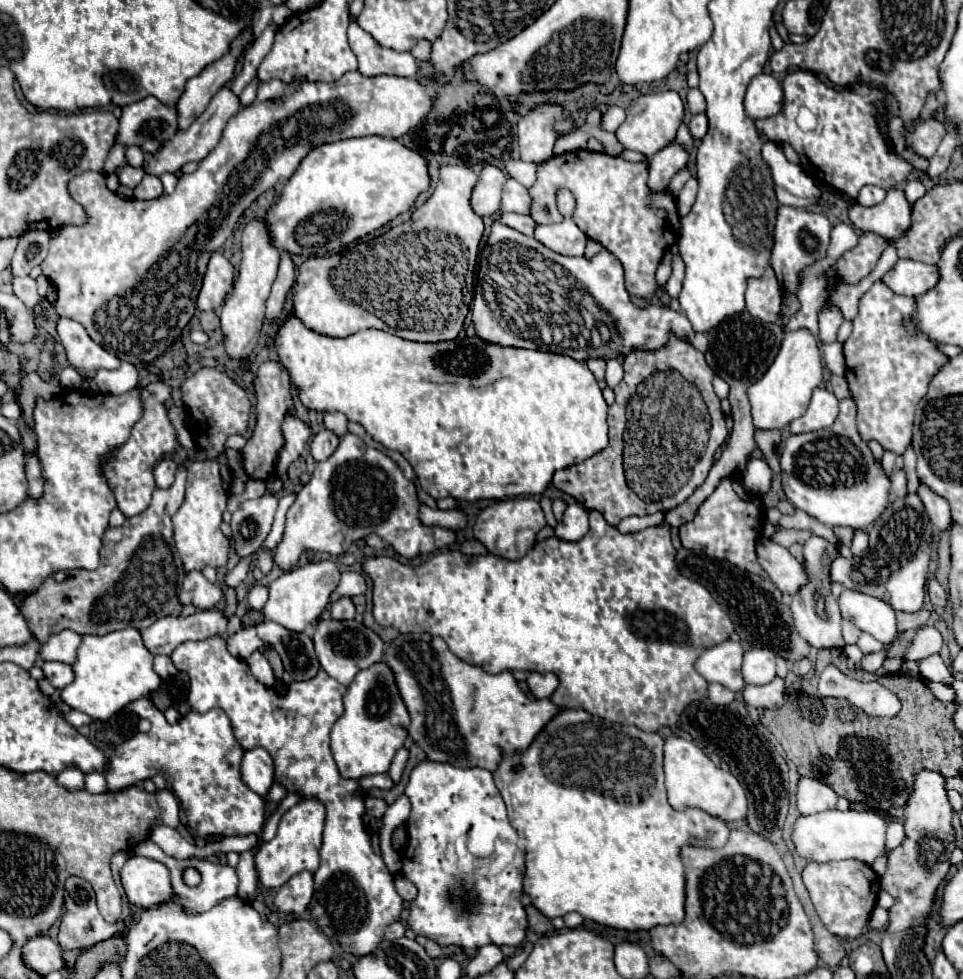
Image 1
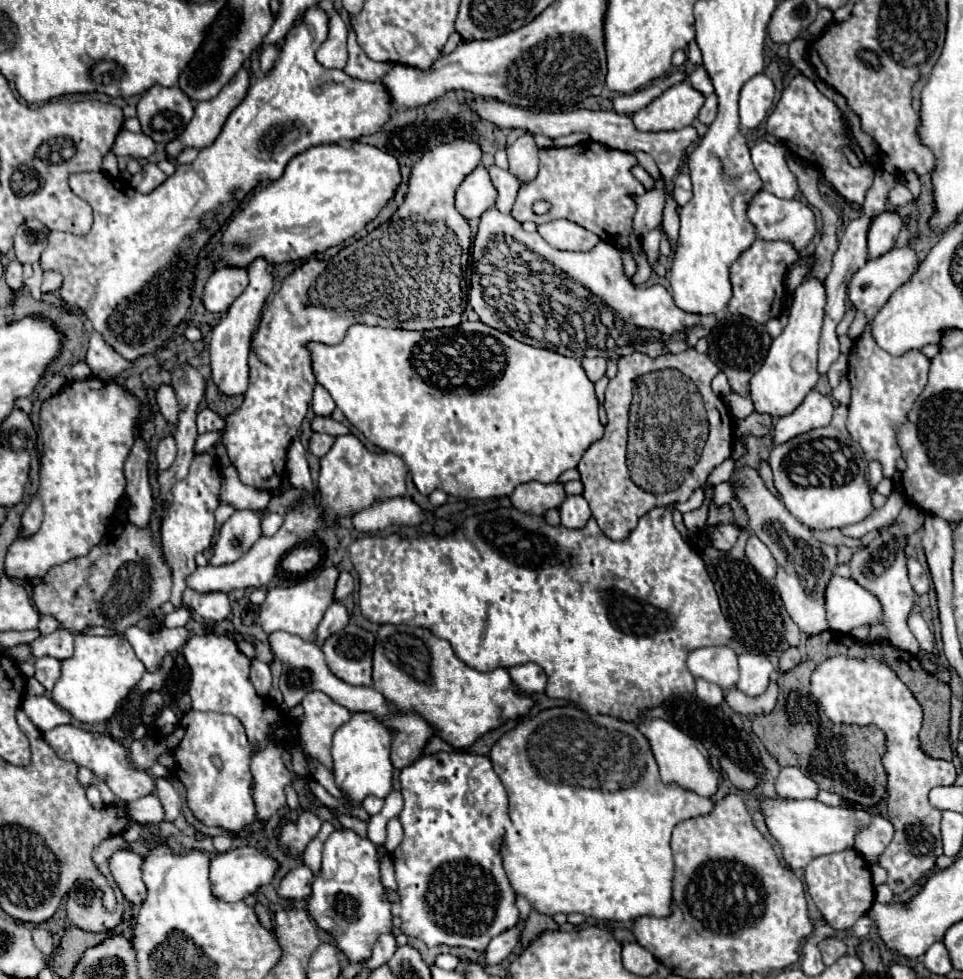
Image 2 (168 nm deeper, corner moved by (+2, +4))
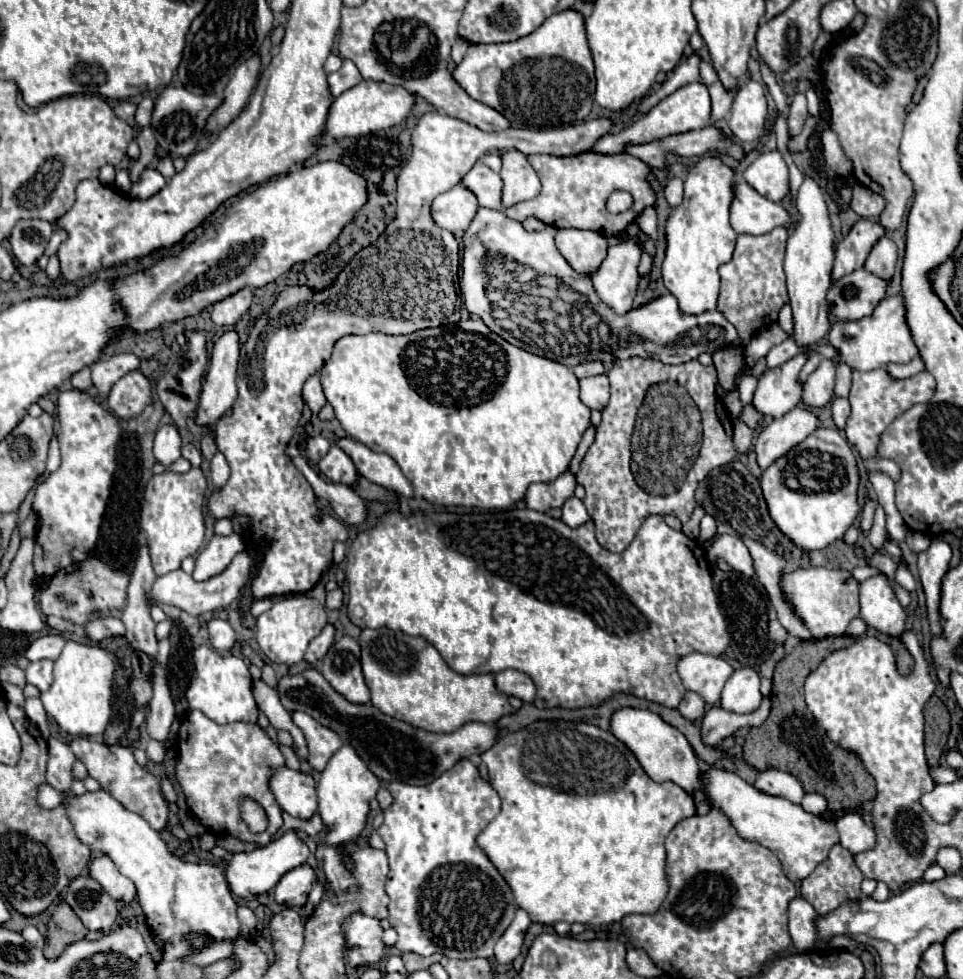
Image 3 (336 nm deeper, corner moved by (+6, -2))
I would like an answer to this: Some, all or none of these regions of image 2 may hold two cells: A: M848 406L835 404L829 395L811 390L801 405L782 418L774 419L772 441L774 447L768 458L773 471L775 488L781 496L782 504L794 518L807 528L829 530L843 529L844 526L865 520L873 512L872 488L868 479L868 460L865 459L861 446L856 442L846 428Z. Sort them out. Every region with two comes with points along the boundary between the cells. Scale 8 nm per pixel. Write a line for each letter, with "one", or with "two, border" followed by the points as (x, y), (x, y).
A: two, border (835, 404), (827, 424), (774, 445)

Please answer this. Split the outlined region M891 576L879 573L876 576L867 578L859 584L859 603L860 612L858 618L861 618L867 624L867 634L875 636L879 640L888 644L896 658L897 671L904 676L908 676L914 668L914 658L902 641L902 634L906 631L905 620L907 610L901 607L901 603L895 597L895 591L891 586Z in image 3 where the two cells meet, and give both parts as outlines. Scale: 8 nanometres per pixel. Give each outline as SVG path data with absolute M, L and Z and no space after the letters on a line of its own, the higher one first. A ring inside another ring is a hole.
M879 573L859 584L858 618L861 618L867 627L873 627L878 632L902 637L906 631L907 610L901 607L895 597L891 581L891 576Z
M868 627L868 635L875 636L879 640L888 644L896 658L897 671L904 676L908 676L914 668L914 658L911 656L909 650L905 647L902 637L888 636L888 634L883 634L878 632L878 630L873 629L873 627Z

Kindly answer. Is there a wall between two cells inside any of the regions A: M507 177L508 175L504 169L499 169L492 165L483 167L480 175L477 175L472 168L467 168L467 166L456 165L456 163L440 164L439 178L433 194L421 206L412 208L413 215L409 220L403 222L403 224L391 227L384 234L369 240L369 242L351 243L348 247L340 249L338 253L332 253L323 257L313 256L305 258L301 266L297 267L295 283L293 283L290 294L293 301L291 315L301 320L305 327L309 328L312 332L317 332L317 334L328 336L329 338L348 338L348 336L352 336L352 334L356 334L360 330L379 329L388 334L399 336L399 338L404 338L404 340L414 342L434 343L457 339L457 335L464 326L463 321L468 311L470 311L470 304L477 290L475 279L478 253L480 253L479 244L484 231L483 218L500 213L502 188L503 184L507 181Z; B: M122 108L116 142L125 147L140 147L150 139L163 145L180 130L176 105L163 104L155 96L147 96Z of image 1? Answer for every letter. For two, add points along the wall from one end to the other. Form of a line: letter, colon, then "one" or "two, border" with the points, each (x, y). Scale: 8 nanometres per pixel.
A: two, border (479, 175), (472, 187), (469, 200), (472, 211), (482, 219)
B: one

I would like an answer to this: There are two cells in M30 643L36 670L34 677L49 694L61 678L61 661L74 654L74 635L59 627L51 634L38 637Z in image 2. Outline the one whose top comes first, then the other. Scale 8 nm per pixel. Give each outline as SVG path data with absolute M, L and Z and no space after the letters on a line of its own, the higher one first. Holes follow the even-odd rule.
M59 627L51 634L38 637L30 643L33 660L50 656L63 661L74 654L74 635L65 628Z
M45 656L44 658L33 660L33 663L36 670L34 677L47 689L47 693L49 694L53 690L57 680L61 678L61 661L56 660L56 658L50 658L50 656Z

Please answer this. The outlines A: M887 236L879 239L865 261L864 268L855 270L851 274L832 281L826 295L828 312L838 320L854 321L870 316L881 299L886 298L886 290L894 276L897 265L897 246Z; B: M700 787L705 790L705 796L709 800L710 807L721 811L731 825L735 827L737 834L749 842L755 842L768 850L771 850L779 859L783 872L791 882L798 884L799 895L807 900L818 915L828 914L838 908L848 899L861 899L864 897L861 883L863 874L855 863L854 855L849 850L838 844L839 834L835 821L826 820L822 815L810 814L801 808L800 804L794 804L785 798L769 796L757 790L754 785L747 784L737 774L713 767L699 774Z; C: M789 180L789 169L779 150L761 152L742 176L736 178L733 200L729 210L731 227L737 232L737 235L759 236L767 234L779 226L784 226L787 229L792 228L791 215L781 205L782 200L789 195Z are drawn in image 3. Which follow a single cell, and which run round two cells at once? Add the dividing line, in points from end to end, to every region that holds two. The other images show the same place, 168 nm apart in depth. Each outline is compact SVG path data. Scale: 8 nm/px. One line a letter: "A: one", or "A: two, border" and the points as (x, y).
A: two, border (863, 268), (883, 278), (888, 283)
B: two, border (837, 844), (830, 849), (826, 857), (798, 885)
C: two, border (741, 177), (764, 197), (780, 203)

